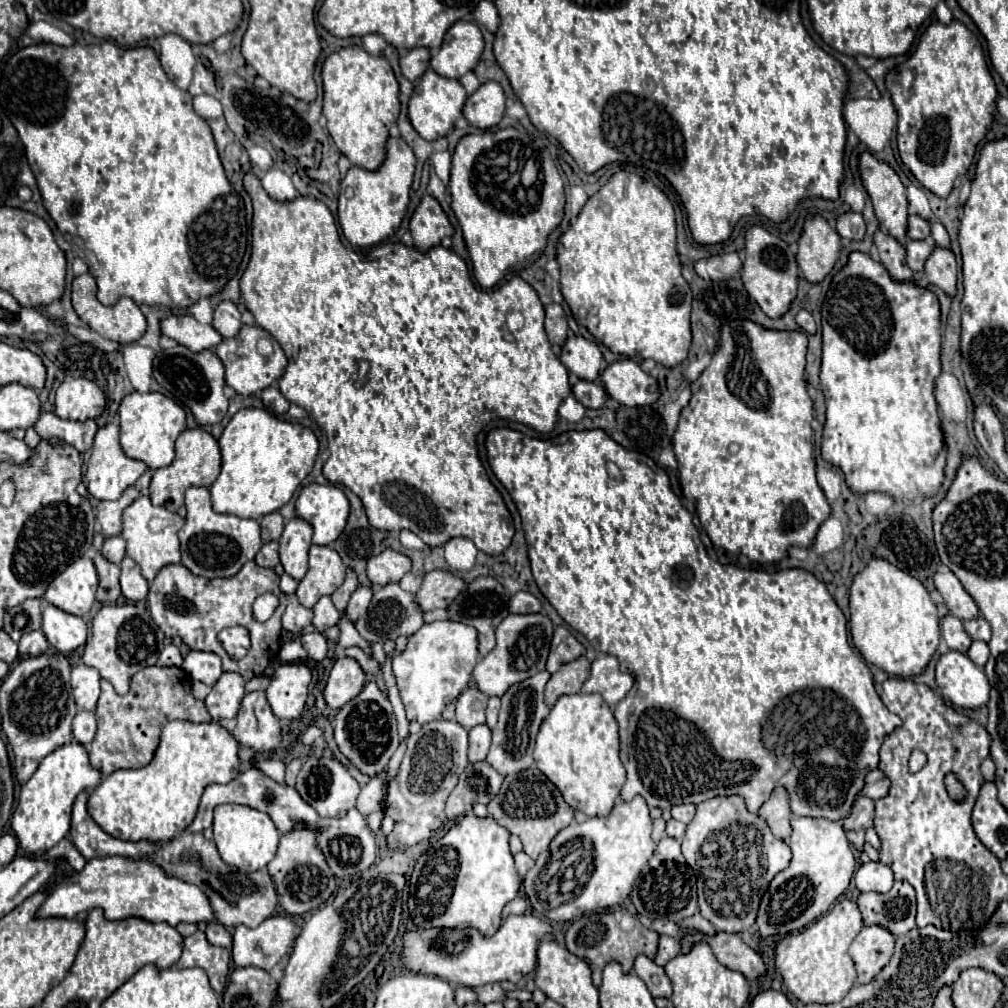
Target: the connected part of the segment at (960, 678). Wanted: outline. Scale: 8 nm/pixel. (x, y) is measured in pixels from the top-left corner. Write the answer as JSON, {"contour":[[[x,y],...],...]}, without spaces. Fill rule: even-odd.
{"contour":[[[947,652],[937,662],[937,688],[955,708],[977,710],[989,702],[989,680],[969,656]]]}

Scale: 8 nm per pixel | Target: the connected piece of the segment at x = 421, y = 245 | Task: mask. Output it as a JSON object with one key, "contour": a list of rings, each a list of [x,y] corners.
{"contour":[[[423,196],[413,218],[411,218],[411,236],[417,250],[427,252],[431,246],[439,246],[445,236],[453,236],[453,226],[433,196]]]}

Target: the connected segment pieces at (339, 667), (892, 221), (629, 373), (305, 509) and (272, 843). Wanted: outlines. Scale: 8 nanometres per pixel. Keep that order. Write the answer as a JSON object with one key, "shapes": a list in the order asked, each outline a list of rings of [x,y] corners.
{"shapes":[[[[339,658],[329,674],[323,698],[329,708],[341,708],[351,698],[355,698],[365,684],[365,674],[353,658]]],[[[873,154],[859,156],[863,186],[869,192],[877,220],[901,244],[907,242],[907,196],[899,176]]],[[[619,360],[601,374],[607,394],[623,406],[647,406],[657,402],[659,384],[633,360]]],[[[309,484],[295,502],[295,516],[313,526],[313,544],[327,546],[339,538],[349,516],[349,500],[339,486]]],[[[223,804],[215,808],[215,824],[213,824],[213,840],[217,844],[217,850],[221,858],[239,870],[255,872],[265,868],[271,858],[277,852],[279,844],[279,830],[271,822],[271,818],[259,810],[253,810],[249,806],[239,806],[239,804]]]]}

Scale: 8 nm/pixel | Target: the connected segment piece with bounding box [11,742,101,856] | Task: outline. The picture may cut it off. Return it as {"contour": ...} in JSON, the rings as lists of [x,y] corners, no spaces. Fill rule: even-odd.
{"contour":[[[71,742],[51,752],[39,764],[39,770],[21,786],[19,804],[11,818],[11,830],[19,842],[19,848],[29,856],[43,856],[69,832],[71,806],[81,790],[97,788],[101,772],[89,764],[89,756],[83,744]]]}

